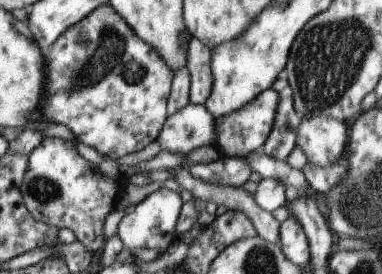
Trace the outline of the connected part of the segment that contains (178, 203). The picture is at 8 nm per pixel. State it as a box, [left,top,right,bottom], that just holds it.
[117,188,182,253]

